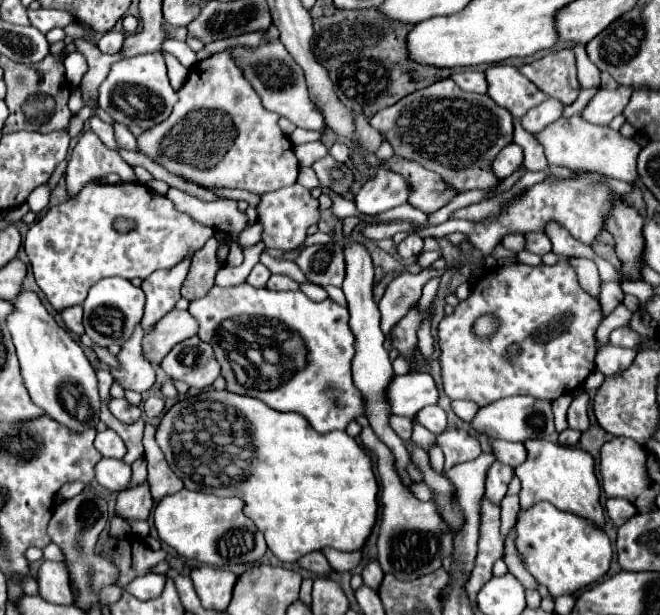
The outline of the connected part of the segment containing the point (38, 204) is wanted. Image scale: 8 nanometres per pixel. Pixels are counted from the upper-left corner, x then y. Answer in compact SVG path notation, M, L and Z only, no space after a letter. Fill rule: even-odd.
M44 183L44 185L36 187L36 189L30 193L30 197L26 199L26 203L30 205L30 209L32 209L34 213L40 213L40 211L48 205L48 201L50 201L50 193L52 193L52 189Z

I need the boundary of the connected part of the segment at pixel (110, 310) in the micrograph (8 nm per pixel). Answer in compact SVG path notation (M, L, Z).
M108 277L100 279L88 293L84 301L84 329L90 339L100 347L110 347L114 343L124 343L130 339L136 323L142 319L144 309L144 291L134 287L128 279Z

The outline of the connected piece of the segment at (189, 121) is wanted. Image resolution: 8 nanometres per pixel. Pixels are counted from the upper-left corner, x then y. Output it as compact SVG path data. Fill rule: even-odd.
M228 51L214 53L208 59L196 63L190 69L186 83L178 89L178 97L180 99L174 105L172 115L164 123L148 129L138 137L140 153L148 155L152 161L158 161L170 173L180 175L186 181L198 183L202 187L244 189L244 191L262 195L296 183L298 161L292 153L290 139L278 127L280 117L262 107L258 93L244 79L242 71L236 67Z

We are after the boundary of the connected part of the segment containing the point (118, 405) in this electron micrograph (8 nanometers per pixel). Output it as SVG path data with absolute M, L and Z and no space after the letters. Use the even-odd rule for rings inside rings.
M110 399L110 403L108 403L108 409L110 409L110 413L118 419L118 421L122 421L122 423L134 423L134 421L138 421L140 419L140 415L142 415L142 409L140 407L136 407L136 405L130 405L126 399Z

